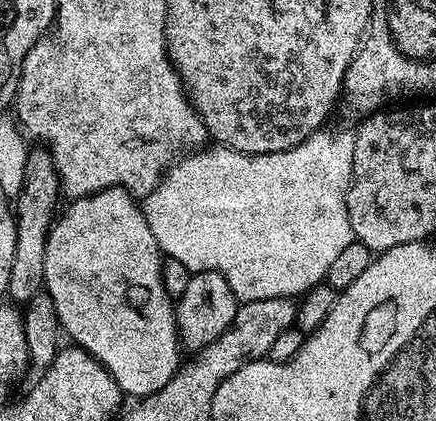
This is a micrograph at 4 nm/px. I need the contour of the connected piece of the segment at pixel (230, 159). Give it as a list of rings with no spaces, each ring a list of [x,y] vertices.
[[[322,128],[314,132],[307,141],[291,148],[287,152],[271,152],[270,154],[244,154],[230,150],[228,146],[214,145],[214,150],[201,148],[196,152],[186,153],[177,159],[165,171],[161,182],[149,195],[143,199],[143,209],[147,228],[151,228],[151,236],[155,236],[155,244],[159,244],[165,258],[174,258],[191,272],[219,272],[229,282],[231,292],[237,297],[238,303],[251,300],[271,300],[272,298],[296,299],[303,296],[313,286],[320,286],[325,282],[327,268],[337,259],[355,239],[351,220],[347,216],[347,192],[353,179],[353,157],[355,156],[355,133],[349,130],[329,130]]]

